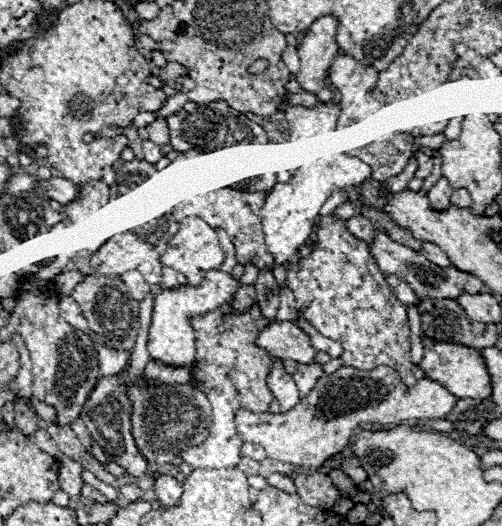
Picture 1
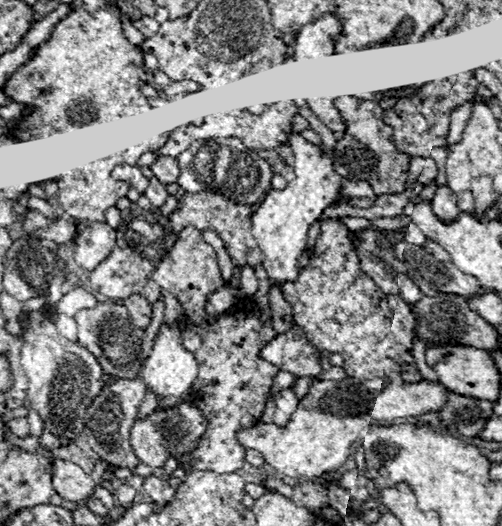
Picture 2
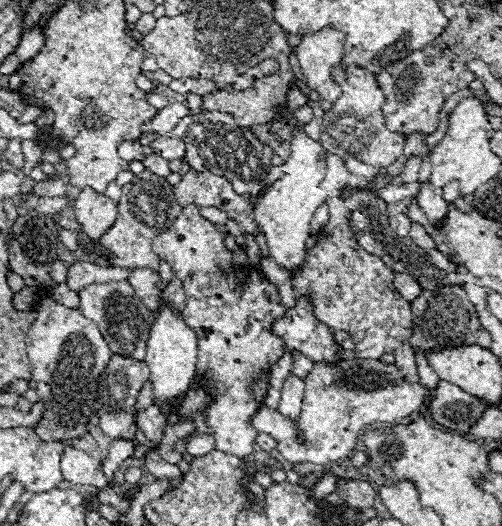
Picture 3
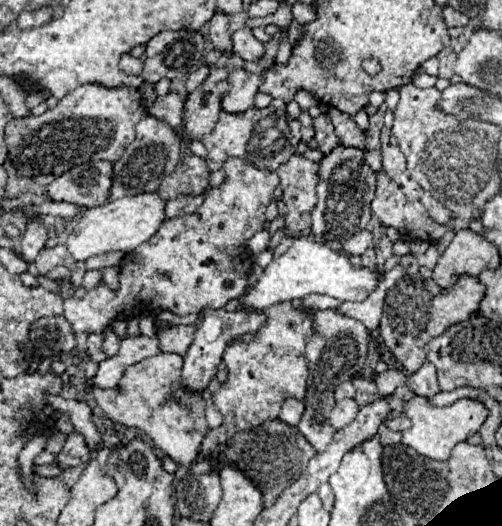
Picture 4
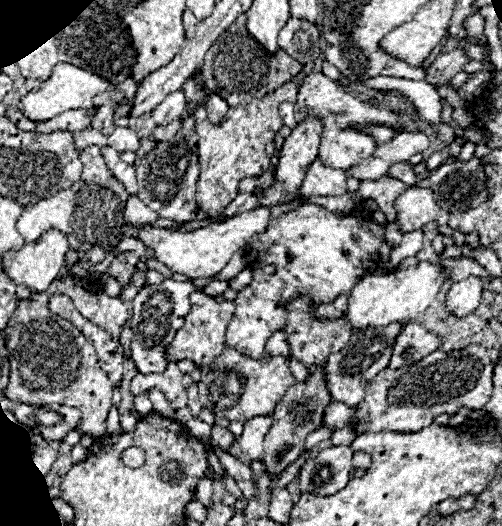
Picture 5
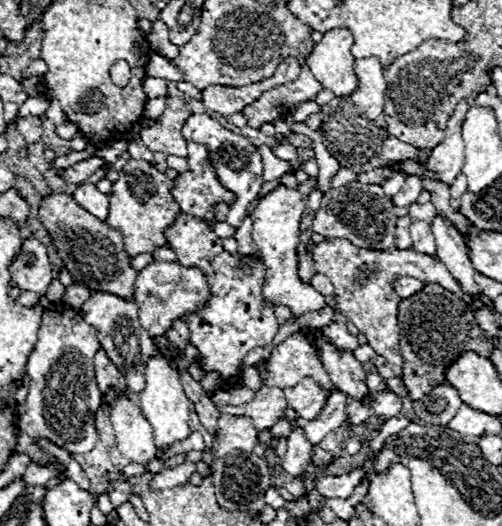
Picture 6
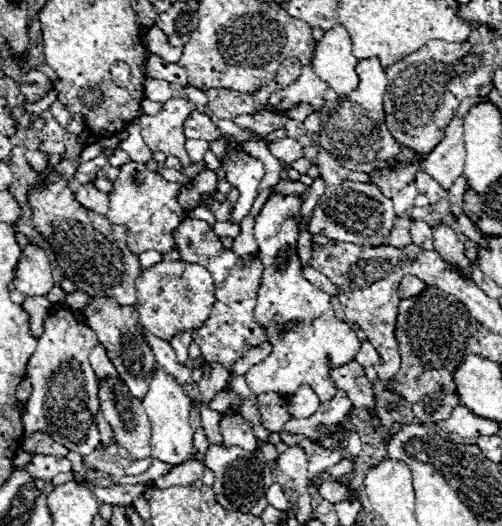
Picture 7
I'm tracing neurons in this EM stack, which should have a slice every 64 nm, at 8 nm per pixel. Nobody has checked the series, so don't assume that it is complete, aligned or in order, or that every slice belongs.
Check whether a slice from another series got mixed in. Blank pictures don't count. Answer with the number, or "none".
none

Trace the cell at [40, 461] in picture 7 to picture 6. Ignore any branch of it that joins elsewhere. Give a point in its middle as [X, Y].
[35, 475]

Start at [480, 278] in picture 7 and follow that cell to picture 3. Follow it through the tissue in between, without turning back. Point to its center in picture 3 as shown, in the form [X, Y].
[493, 283]

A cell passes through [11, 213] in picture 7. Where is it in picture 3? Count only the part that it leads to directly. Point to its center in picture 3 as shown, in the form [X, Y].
[56, 205]

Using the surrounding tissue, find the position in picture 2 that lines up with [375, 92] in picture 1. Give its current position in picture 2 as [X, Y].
[381, 130]

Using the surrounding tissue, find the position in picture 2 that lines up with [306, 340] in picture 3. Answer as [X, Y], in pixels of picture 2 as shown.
[301, 361]

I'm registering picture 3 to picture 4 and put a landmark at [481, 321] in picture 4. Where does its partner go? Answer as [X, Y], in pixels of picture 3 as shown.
[389, 71]

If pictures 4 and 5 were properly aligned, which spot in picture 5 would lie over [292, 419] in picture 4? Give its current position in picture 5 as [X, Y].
[216, 102]

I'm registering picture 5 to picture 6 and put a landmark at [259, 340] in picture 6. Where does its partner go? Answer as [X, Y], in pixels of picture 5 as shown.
[317, 217]

